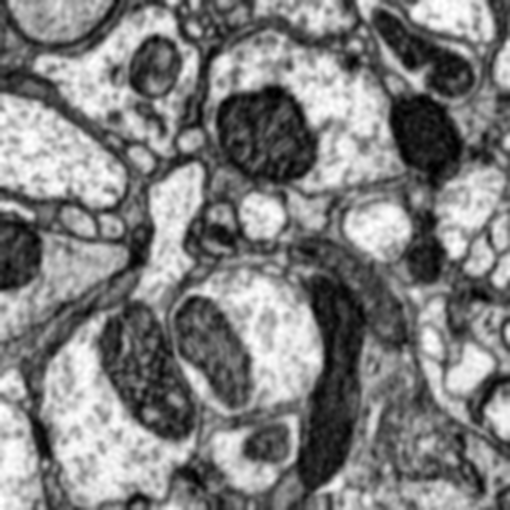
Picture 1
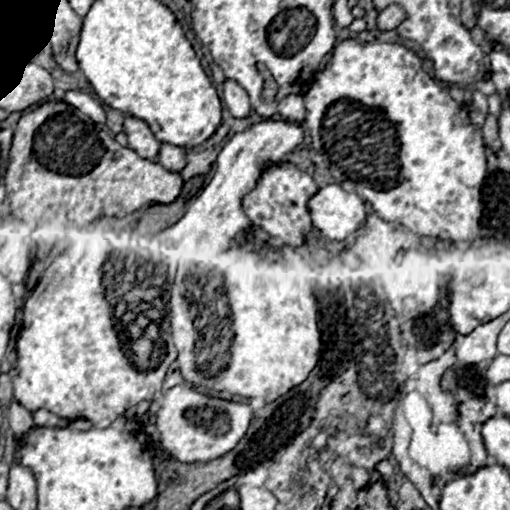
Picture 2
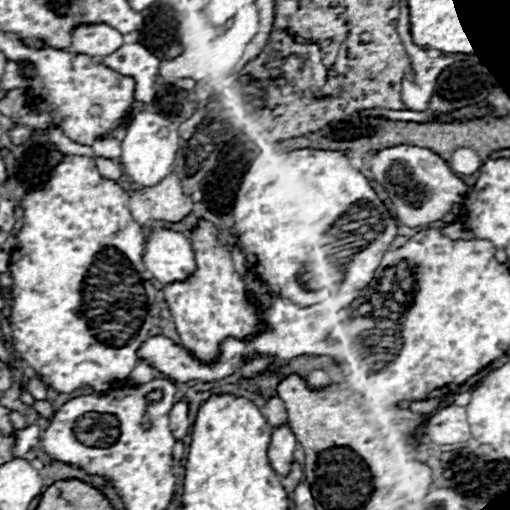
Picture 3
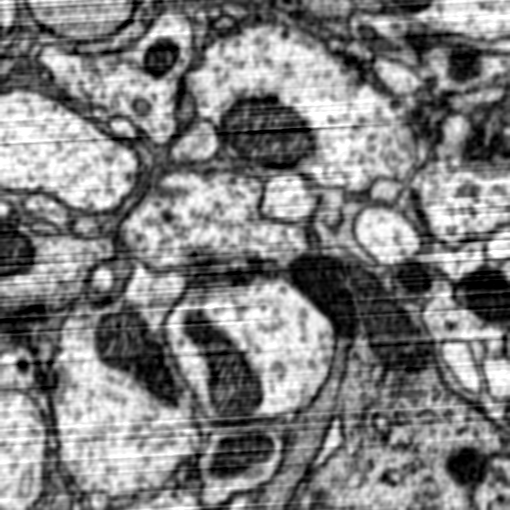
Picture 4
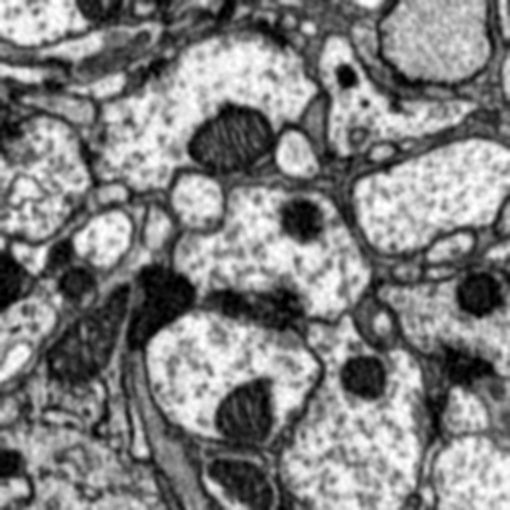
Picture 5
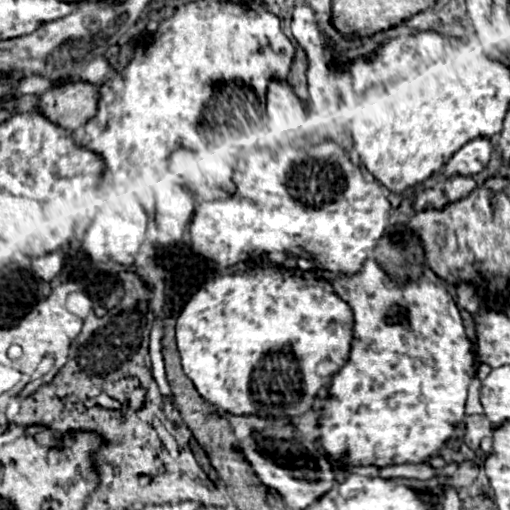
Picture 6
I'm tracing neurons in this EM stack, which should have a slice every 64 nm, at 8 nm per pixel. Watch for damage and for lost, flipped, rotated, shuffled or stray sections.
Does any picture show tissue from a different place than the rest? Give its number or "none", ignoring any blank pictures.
none

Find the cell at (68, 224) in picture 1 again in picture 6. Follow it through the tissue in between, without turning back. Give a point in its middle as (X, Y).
(472, 158)

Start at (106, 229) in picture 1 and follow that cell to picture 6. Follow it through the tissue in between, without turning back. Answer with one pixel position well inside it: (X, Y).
(424, 199)

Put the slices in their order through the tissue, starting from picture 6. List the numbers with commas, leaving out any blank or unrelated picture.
6, 5, 4, 3, 2, 1

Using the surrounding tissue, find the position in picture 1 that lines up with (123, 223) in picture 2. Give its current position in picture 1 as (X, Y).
(85, 305)

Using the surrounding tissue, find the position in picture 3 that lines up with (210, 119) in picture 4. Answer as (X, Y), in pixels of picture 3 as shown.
(126, 356)

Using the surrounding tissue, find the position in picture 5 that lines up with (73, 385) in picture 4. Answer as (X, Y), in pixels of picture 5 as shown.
(408, 425)

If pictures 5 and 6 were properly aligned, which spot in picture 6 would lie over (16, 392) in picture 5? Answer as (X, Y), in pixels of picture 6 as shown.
(54, 392)

